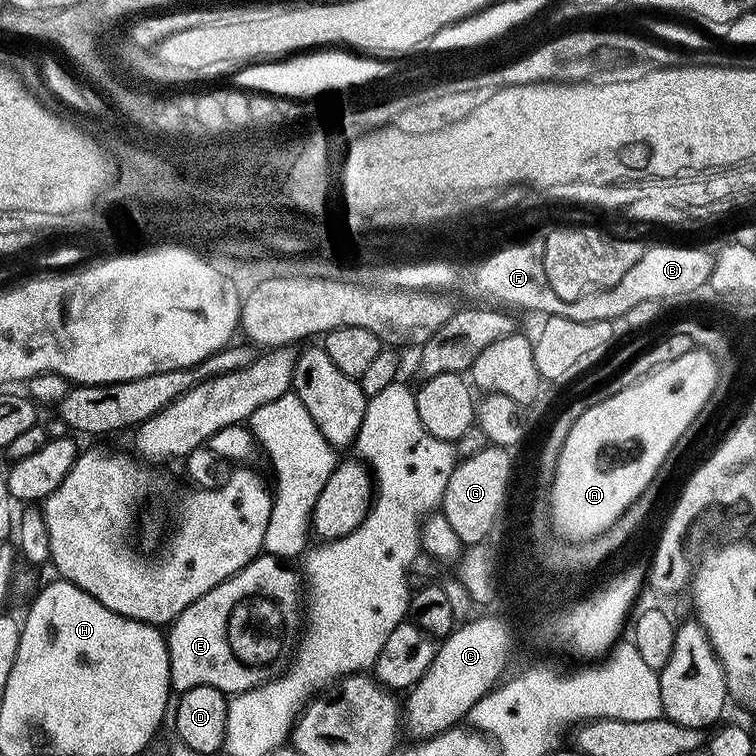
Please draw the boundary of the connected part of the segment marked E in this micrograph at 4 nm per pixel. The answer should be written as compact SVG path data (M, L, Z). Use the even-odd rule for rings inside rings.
M261 554L245 568L202 594L202 598L186 606L186 610L182 610L182 614L172 621L166 639L171 687L177 693L184 693L196 686L216 687L225 694L245 692L267 680L275 680L278 674L289 667L302 628L302 582L287 566L283 559ZM236 659L245 660L256 668L247 668Z

